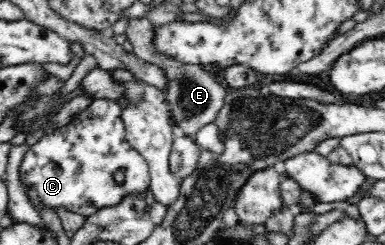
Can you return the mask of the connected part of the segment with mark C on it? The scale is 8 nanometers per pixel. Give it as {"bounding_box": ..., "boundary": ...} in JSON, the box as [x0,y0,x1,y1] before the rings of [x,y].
{"bounding_box":[18,99,150,217],"boundary":[[[110,99],[92,100],[90,105],[68,124],[48,132],[38,142],[29,146],[21,159],[18,177],[36,211],[41,214],[45,208],[57,211],[62,207],[88,217],[102,208],[119,205],[124,197],[136,196],[150,189],[148,163],[127,141],[126,129],[121,119],[122,109],[122,106]]]}

